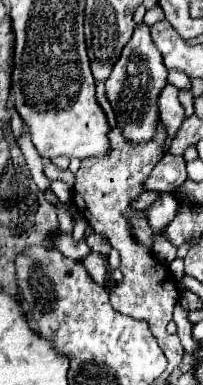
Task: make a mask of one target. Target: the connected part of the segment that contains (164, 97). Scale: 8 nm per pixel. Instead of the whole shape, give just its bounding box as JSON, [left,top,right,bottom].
[158,82,184,142]

